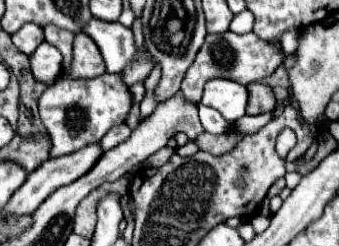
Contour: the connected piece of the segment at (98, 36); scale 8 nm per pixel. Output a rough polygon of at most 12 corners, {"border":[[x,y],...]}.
{"border":[[90,18],[82,32],[100,48],[108,74],[136,56],[120,22]]}

